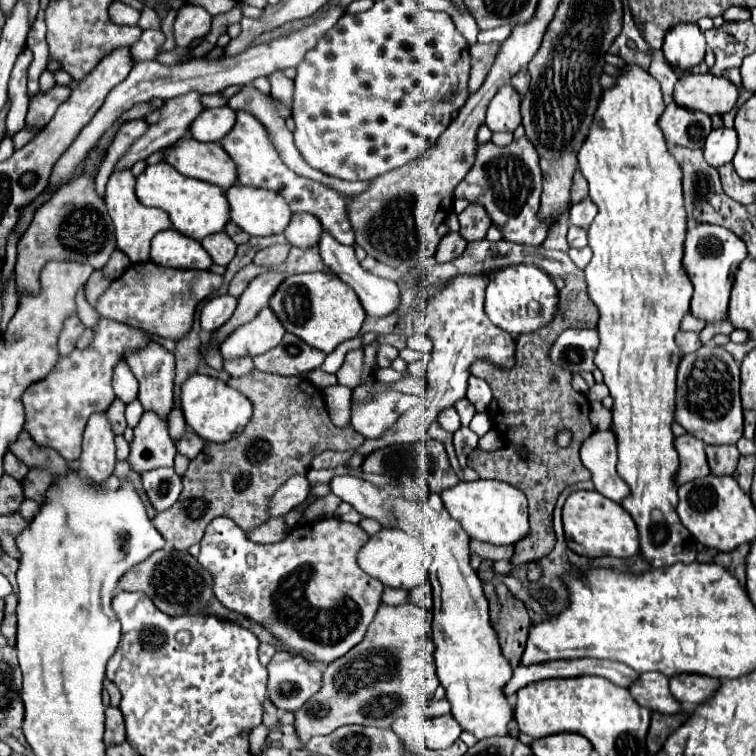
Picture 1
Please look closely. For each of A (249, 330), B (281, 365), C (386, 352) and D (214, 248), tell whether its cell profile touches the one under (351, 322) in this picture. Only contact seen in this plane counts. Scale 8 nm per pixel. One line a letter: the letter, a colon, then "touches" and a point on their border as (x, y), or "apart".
A: touches (277, 318)
B: touches (307, 342)
C: apart
D: apart

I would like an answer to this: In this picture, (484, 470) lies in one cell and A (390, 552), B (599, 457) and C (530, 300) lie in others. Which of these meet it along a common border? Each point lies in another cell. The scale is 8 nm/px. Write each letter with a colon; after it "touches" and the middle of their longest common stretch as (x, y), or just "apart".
A: apart
B: touches (580, 456)
C: touches (546, 324)

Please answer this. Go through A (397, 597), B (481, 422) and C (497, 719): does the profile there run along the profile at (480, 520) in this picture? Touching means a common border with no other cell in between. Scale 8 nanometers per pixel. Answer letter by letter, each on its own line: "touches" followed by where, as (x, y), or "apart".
A: apart
B: apart
C: touches (459, 523)

